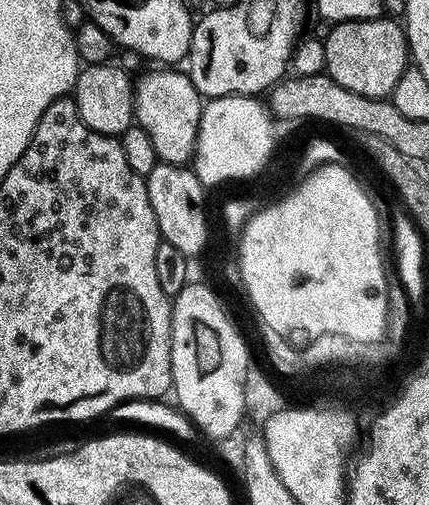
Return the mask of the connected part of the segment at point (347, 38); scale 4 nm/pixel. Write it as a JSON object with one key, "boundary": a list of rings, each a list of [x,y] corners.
{"boundary":[[[396,18],[347,20],[329,27],[322,46],[322,68],[338,86],[366,98],[382,100],[391,97],[394,86],[410,66],[408,34]]]}

